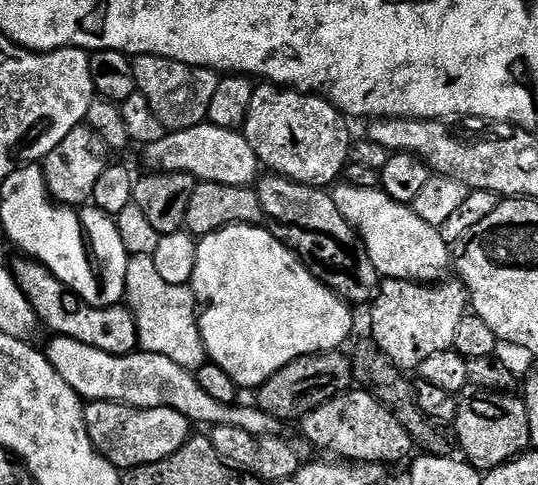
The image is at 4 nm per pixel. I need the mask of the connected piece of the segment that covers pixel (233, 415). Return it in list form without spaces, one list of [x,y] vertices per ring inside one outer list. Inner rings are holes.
[[[55,335],[45,346],[45,354],[53,369],[57,369],[60,377],[84,401],[104,399],[129,407],[168,407],[177,409],[177,413],[190,419],[192,424],[207,423],[206,425],[217,427],[233,425],[256,437],[272,434],[277,427],[275,418],[266,415],[254,405],[239,407],[240,405],[213,401],[213,397],[209,397],[209,393],[205,393],[205,389],[197,385],[194,374],[188,368],[157,353],[136,349],[130,355],[114,355],[101,349],[93,349],[93,345],[81,345],[81,341],[73,341],[73,337]]]

